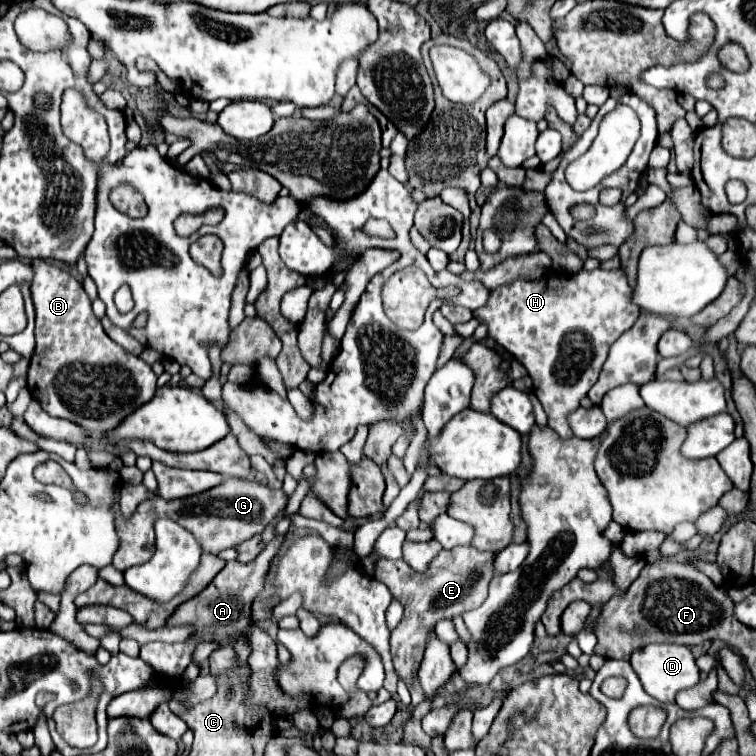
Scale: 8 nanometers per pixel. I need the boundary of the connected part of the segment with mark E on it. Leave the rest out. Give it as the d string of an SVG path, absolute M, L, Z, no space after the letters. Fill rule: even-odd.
M473 546L441 550L435 562L431 562L427 574L415 574L405 560L379 558L375 562L375 578L383 582L405 608L403 620L391 632L391 656L399 680L403 680L407 686L413 686L415 674L423 662L431 628L435 628L435 624L443 618L455 618L467 610L473 610L475 606L481 606L487 598L487 586L493 576L495 554L475 550Z

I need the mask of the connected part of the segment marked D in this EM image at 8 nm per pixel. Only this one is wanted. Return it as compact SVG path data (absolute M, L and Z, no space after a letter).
M649 644L631 656L631 666L637 672L643 690L659 702L675 702L679 690L687 690L699 684L699 668L695 656L687 646L679 644Z

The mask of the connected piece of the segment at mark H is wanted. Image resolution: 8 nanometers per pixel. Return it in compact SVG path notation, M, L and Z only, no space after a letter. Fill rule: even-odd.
M601 268L593 272L579 270L577 274L561 274L551 270L551 274L547 274L547 278L541 278L539 282L519 280L511 286L499 286L491 290L491 302L483 310L473 312L475 318L489 326L489 336L527 368L529 376L533 378L533 392L547 414L547 424L563 440L573 438L567 416L579 408L581 398L587 396L589 388L597 382L609 346L635 324L639 314L641 308L633 304L633 294L621 268L609 272Z

